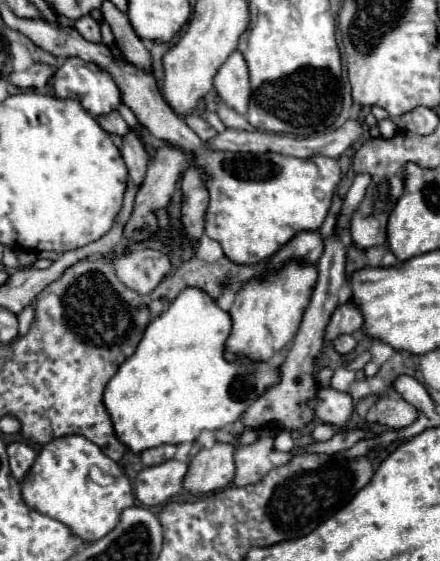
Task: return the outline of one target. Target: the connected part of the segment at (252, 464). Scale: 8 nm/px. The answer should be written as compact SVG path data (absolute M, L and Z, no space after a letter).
M259 438L249 446L241 446L235 454L235 464L237 464L237 472L235 472L235 486L247 486L247 484L255 484L259 482L267 470L271 470L271 466L281 466L283 462L289 462L293 458L293 454L287 452L277 452L271 444L271 438Z

